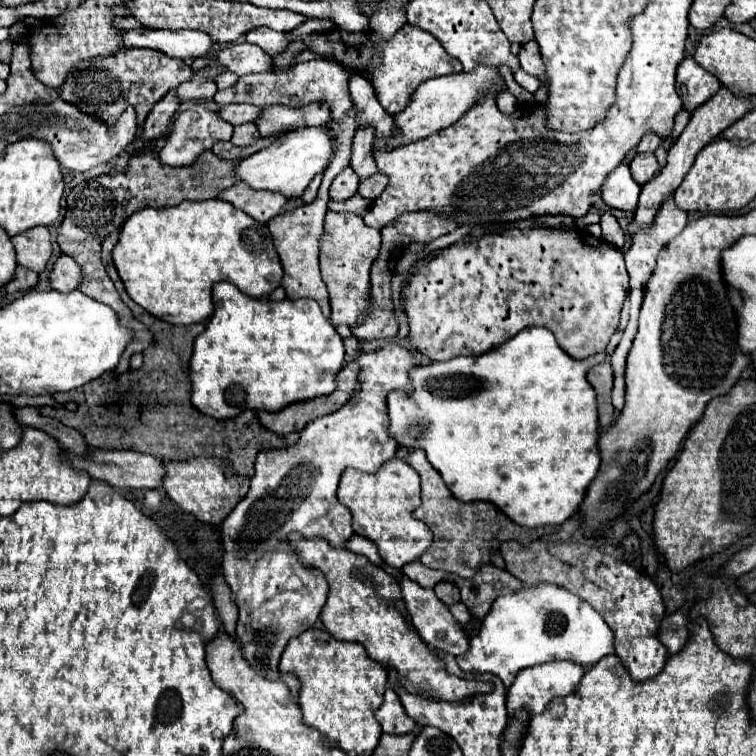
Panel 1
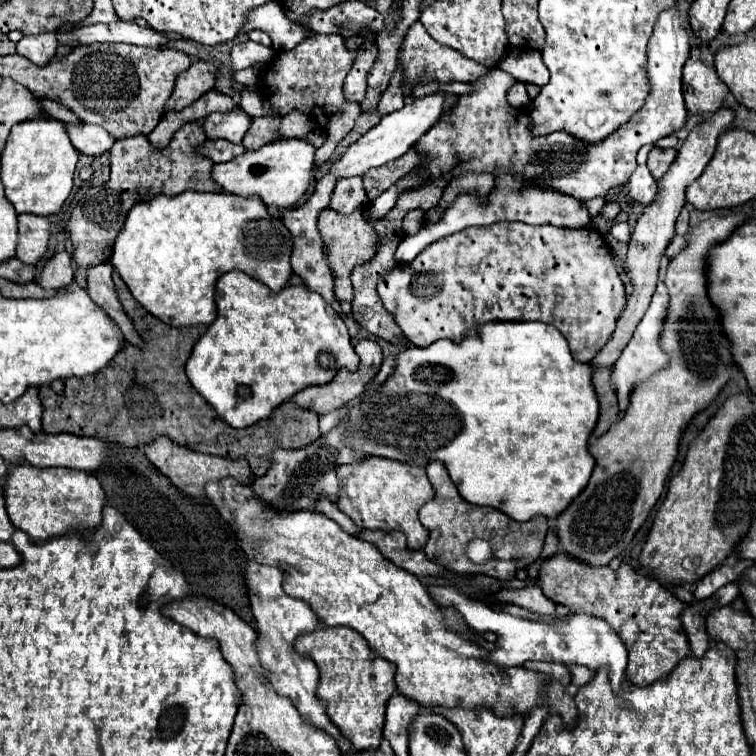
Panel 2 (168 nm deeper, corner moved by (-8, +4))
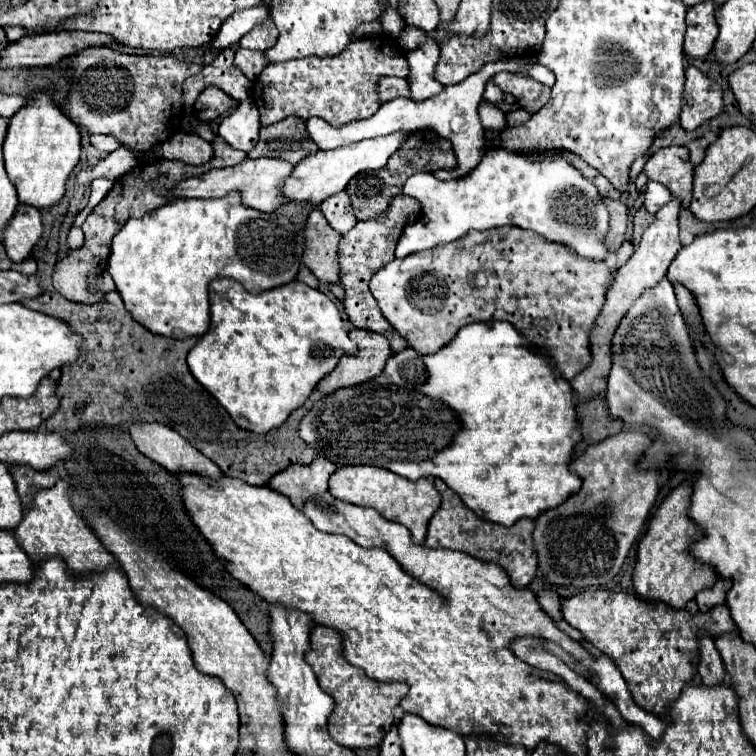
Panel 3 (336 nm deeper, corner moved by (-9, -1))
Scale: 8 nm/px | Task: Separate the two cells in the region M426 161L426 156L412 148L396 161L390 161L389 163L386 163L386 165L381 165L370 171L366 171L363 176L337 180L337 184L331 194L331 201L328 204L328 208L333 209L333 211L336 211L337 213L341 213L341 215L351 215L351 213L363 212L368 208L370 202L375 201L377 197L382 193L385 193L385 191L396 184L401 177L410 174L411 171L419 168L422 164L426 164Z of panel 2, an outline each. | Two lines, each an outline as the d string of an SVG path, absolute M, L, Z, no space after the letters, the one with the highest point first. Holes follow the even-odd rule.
M412 148L396 161L390 161L386 165L366 171L362 178L367 200L375 201L377 197L396 184L401 177L410 174L422 164L426 164L426 161L426 156Z
M357 176L337 180L328 208L341 215L351 215L351 213L363 212L368 208L368 204L370 201L367 200L364 191L363 178Z

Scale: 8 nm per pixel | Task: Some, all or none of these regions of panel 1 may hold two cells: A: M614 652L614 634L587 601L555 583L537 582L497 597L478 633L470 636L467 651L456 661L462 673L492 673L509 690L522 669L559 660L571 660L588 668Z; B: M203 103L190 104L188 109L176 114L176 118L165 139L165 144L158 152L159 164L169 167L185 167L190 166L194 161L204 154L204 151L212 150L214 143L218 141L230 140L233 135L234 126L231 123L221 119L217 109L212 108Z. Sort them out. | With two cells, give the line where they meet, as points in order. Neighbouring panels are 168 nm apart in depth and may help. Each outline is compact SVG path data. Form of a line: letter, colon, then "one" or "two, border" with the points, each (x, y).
A: one
B: one

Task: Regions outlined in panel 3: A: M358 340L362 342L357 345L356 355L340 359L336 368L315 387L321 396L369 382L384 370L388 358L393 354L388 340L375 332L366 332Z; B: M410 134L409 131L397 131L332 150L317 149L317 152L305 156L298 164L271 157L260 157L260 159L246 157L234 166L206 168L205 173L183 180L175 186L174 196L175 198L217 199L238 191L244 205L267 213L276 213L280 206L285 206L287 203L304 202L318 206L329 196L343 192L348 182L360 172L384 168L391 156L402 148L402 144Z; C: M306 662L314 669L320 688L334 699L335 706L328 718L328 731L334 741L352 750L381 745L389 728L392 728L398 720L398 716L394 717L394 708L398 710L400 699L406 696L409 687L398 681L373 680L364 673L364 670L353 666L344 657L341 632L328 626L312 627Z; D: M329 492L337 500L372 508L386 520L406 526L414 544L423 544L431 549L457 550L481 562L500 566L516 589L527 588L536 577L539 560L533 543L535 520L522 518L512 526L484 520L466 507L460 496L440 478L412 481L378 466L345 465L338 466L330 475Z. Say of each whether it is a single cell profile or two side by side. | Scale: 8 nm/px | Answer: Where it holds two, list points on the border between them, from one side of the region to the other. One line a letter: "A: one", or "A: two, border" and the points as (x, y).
A: one
B: two, border (295, 164), (291, 172), (280, 184), (280, 191), (290, 202)
C: one
D: two, border (432, 480), (439, 494), (440, 503), (428, 520), (424, 544)

